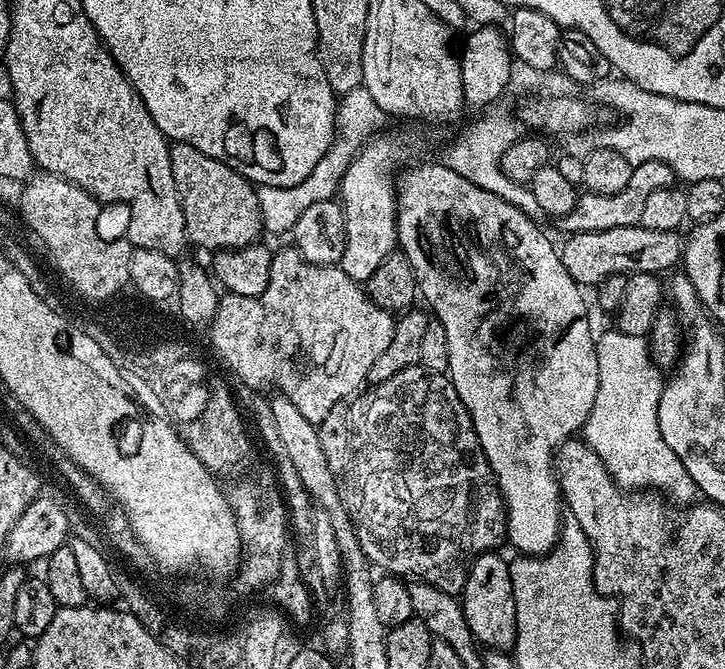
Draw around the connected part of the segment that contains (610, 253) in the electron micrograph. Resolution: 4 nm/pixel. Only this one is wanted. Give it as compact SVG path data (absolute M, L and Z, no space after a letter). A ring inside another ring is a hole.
M639 224L618 226L614 230L601 232L574 232L567 237L568 241L559 245L558 251L562 266L566 266L566 274L574 278L581 286L600 285L611 276L623 276L633 272L651 272L664 274L667 268L681 263L684 255L685 241L679 231L663 232L650 230Z

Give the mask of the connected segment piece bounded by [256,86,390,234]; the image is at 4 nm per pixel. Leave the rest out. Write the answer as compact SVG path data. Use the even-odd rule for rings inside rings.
M363 86L343 93L339 97L338 111L336 113L339 140L333 143L330 150L326 150L326 154L322 154L318 166L314 166L314 170L310 170L310 174L306 174L306 178L302 178L302 182L298 182L298 186L279 188L278 186L262 184L257 187L258 206L262 210L264 232L268 234L270 232L291 233L294 222L298 222L298 218L302 218L302 213L307 208L316 205L317 202L326 202L333 199L340 191L340 180L343 178L344 171L348 169L348 165L354 155L354 148L351 148L352 139L355 136L368 138L373 134L379 133L383 129L380 127L386 122L389 123L389 120L388 113L378 106L378 102L374 102L374 98L370 98L370 94Z

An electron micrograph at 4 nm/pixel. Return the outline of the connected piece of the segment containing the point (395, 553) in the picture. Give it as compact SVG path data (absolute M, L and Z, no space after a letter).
M414 367L402 370L398 374L394 374L394 378L386 378L386 382L369 387L367 390L361 391L348 404L348 429L350 430L350 446L352 447L352 466L350 469L351 475L356 475L356 492L360 497L356 500L356 512L354 508L354 523L356 526L356 533L358 534L358 542L362 546L362 550L366 554L368 563L375 566L377 569L383 570L385 573L401 578L415 578L417 581L434 586L438 590L442 590L446 594L454 597L459 597L464 591L464 583L468 577L468 567L476 557L480 556L483 552L490 552L499 549L499 544L502 545L506 540L506 533L508 530L508 513L504 507L504 495L501 494L499 486L496 484L496 475L490 470L490 462L486 458L486 454L482 450L482 446L478 442L478 434L474 430L474 422L470 418L470 414L466 410L466 406L462 402L462 398L458 398L458 390L454 390L451 379L445 373L431 372L428 368Z

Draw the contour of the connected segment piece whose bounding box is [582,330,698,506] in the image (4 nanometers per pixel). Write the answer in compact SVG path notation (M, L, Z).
M609 330L595 337L598 354L598 394L594 398L594 406L586 418L582 429L582 439L589 444L602 458L606 470L616 479L617 484L625 490L659 490L669 501L684 506L697 499L696 483L690 474L686 474L686 466L666 446L662 438L662 430L658 430L658 402L662 398L665 381L660 380L661 369L656 367L652 356L648 353L648 341L645 337L634 334L622 334Z

